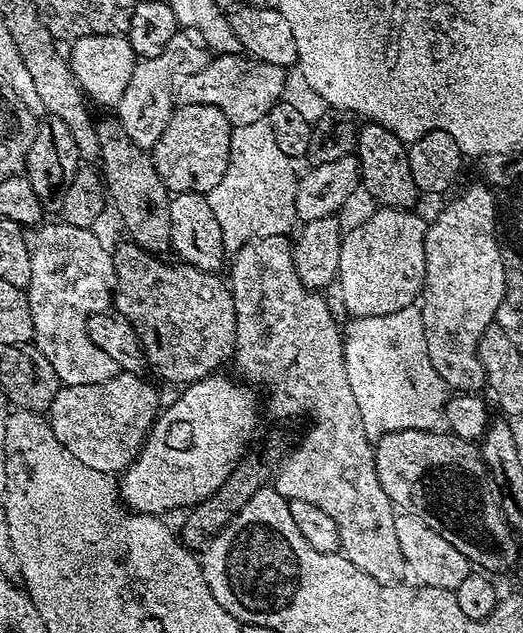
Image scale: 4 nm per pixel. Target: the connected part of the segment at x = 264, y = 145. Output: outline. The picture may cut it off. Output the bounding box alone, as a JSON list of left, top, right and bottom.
[207,120,295,250]

